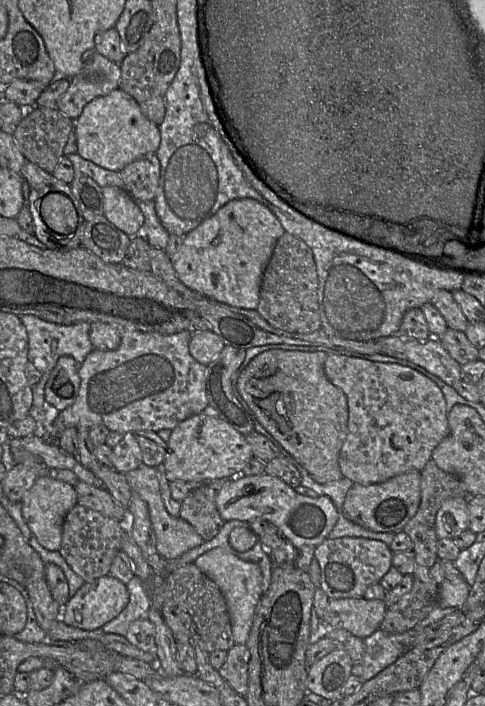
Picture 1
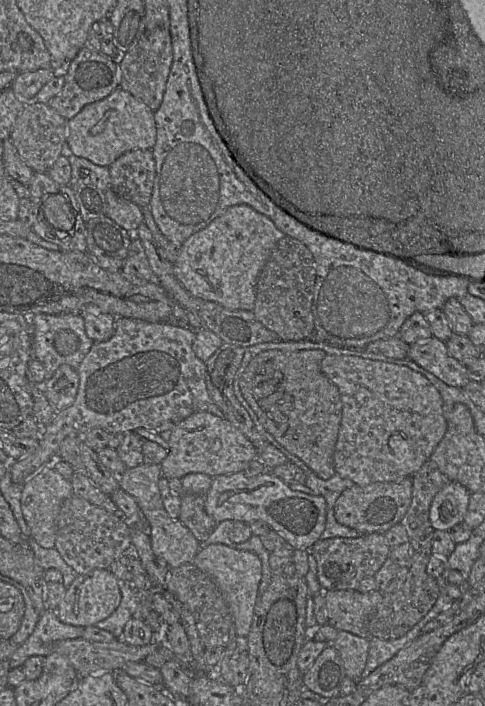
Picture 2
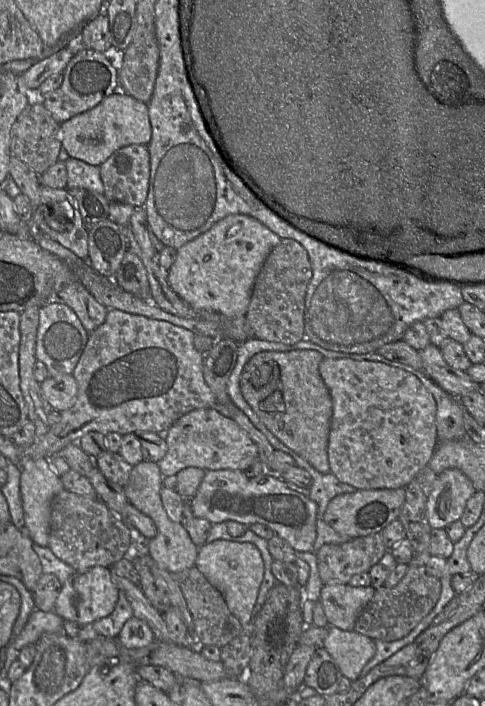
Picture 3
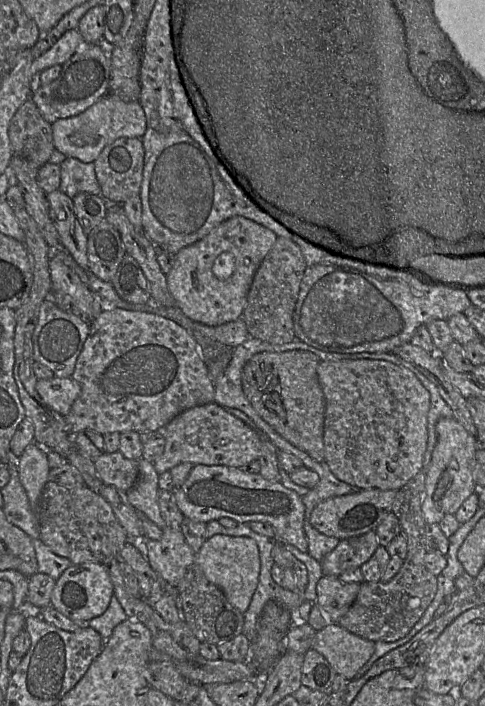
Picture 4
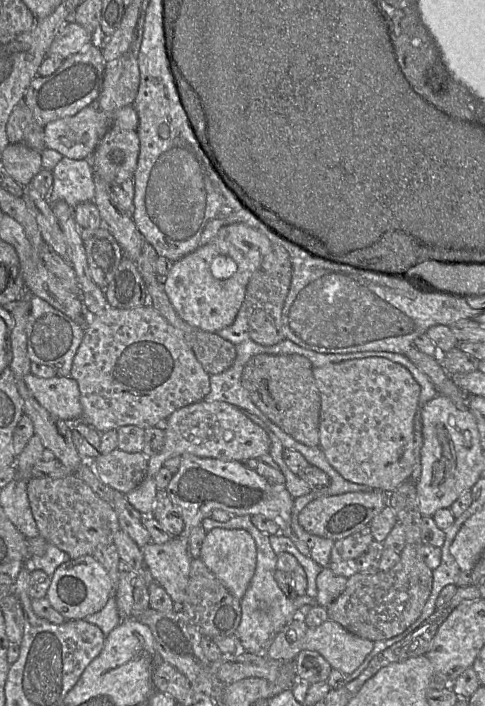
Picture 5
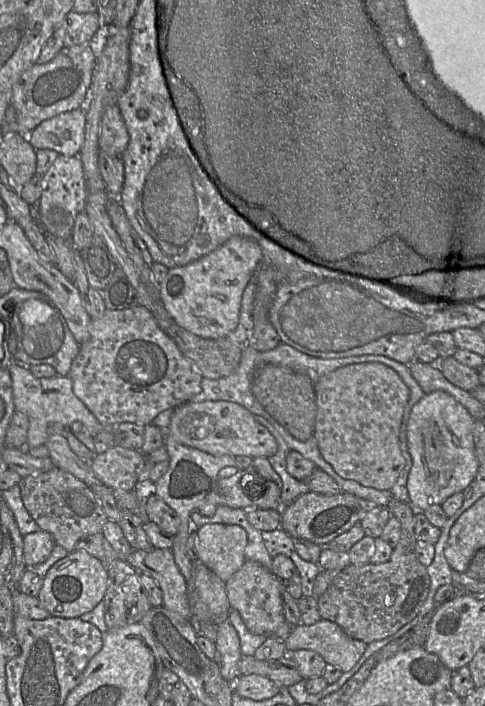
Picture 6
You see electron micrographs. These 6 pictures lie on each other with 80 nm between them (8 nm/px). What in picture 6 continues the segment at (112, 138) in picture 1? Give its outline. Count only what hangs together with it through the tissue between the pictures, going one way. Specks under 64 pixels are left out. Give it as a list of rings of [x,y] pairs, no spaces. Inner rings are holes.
[[[76,109],[42,121],[28,135],[34,149],[49,149],[59,155],[79,156],[85,139],[86,112]]]

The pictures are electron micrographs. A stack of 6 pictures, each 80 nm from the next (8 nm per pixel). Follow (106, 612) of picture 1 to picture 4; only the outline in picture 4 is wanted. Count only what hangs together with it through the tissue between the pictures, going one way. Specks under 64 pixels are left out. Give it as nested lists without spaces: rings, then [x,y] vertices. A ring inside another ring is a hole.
[[[72,564],[56,581],[51,595],[51,605],[75,622],[88,622],[106,611],[113,595],[114,586],[103,564]]]

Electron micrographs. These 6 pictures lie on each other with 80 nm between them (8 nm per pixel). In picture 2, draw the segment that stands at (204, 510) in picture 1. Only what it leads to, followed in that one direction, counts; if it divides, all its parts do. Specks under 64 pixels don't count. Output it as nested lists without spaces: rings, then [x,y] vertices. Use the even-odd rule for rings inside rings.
[[[206,494],[182,496],[179,520],[193,533],[199,542],[204,542],[214,532],[217,522],[205,511]]]

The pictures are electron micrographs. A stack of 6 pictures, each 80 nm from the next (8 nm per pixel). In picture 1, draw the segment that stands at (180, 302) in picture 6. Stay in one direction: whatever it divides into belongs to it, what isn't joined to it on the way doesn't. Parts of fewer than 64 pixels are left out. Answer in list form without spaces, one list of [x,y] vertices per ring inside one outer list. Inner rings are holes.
[[[253,199],[230,201],[212,217],[185,235],[181,249],[173,261],[173,268],[181,283],[191,291],[228,306],[256,310],[264,270],[278,239],[286,231],[265,205]]]

